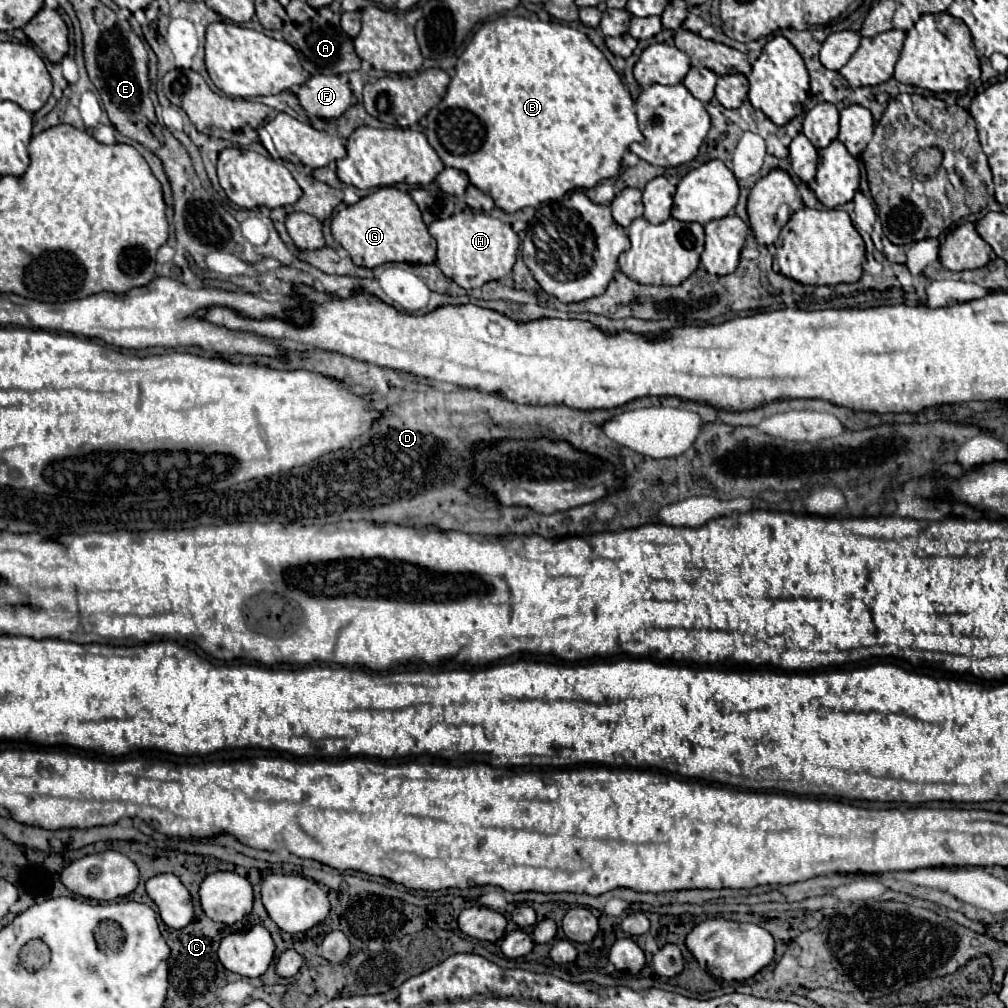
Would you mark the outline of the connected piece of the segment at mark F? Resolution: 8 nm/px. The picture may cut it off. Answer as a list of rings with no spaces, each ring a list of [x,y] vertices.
[[[313,75],[297,87],[301,107],[321,119],[341,117],[351,105],[351,89],[337,75]]]

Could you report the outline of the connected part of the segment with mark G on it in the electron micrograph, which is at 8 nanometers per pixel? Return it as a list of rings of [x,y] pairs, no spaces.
[[[381,187],[379,191],[359,199],[355,205],[341,209],[331,223],[335,241],[351,255],[355,265],[377,267],[383,263],[433,263],[435,239],[429,235],[421,219],[421,211],[409,193],[395,187]]]

